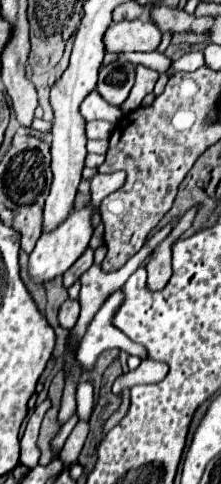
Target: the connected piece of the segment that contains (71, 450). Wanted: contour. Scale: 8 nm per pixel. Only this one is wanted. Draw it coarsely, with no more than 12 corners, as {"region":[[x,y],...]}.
{"region":[[79,420],[59,453],[64,468],[77,463],[89,423]]}

